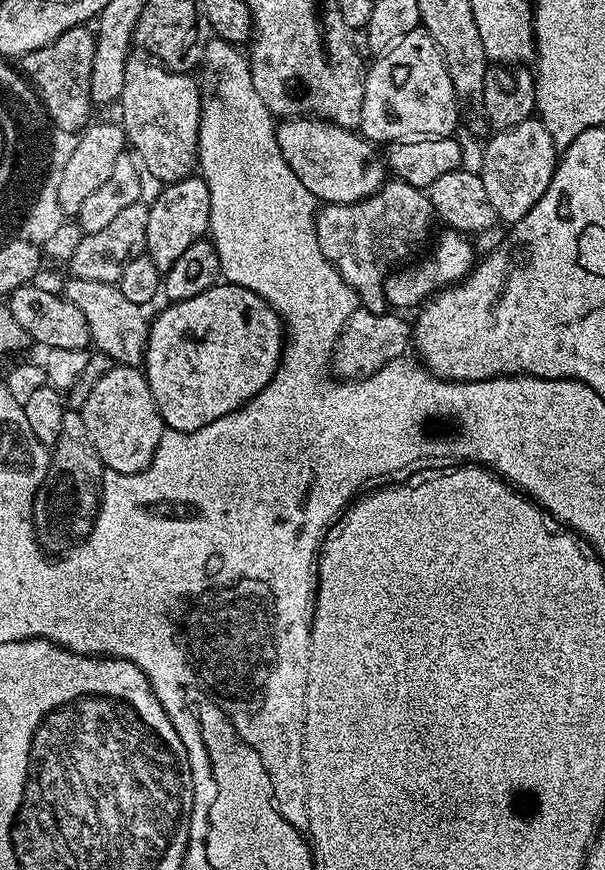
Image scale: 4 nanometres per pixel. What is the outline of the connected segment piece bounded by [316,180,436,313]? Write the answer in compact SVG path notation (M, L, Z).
M390 180L366 199L350 204L325 205L317 213L316 233L323 256L358 293L361 307L371 313L382 313L388 308L385 280L400 263L410 258L412 251L421 246L435 220L433 206L423 189L404 181Z

